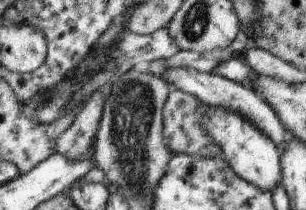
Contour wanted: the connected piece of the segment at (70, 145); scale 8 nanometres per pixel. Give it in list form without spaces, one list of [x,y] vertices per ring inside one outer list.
[[[102,88],[91,93],[89,99],[85,102],[84,106],[75,117],[75,120],[72,122],[72,125],[57,137],[55,145],[56,153],[70,160],[80,160],[82,157],[86,157],[89,154],[95,133],[97,132],[96,127],[99,126],[99,121],[101,120],[103,103],[104,100],[108,99],[109,93],[110,90]]]

